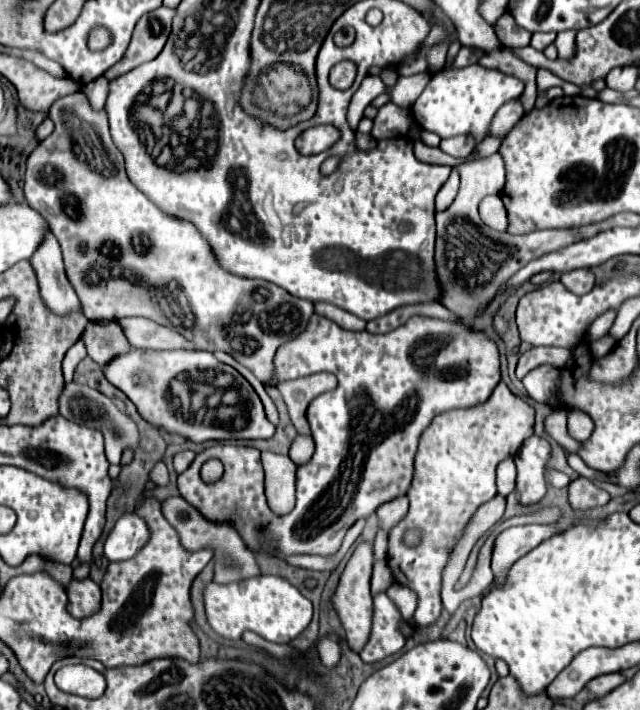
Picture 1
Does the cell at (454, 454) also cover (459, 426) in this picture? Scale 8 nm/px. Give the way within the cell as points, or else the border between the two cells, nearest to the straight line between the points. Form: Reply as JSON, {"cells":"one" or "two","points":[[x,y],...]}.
{"cells":"one","points":[[458,440]]}

